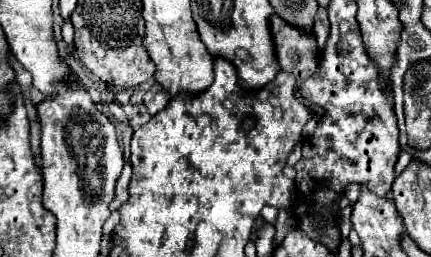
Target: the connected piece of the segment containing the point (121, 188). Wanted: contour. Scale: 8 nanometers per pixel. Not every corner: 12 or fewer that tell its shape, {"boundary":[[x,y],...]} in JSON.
{"boundary":[[130,162],[116,182],[110,208],[116,210],[128,200],[128,182],[132,174]]}

